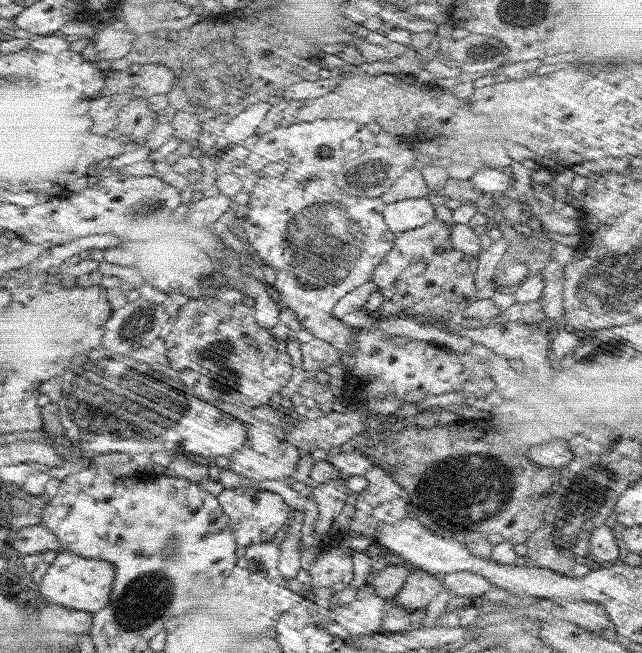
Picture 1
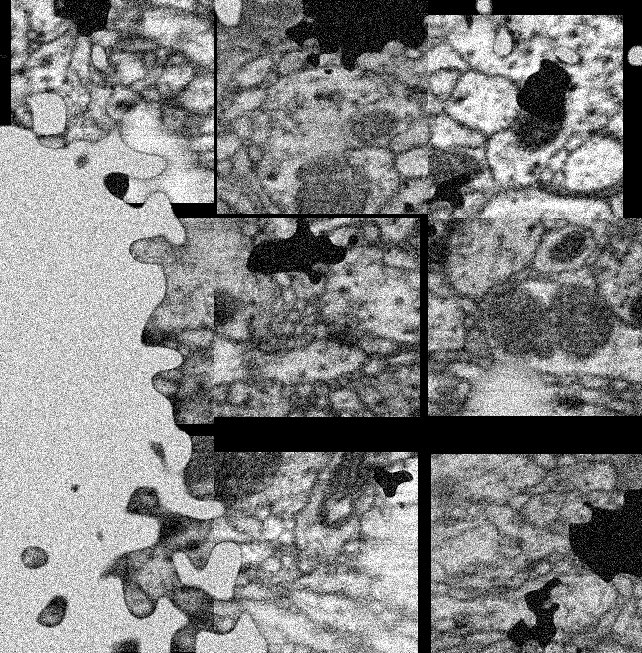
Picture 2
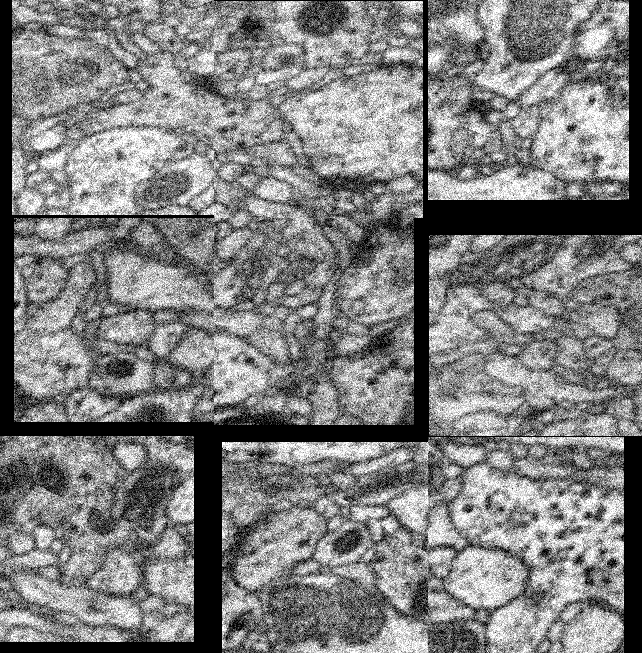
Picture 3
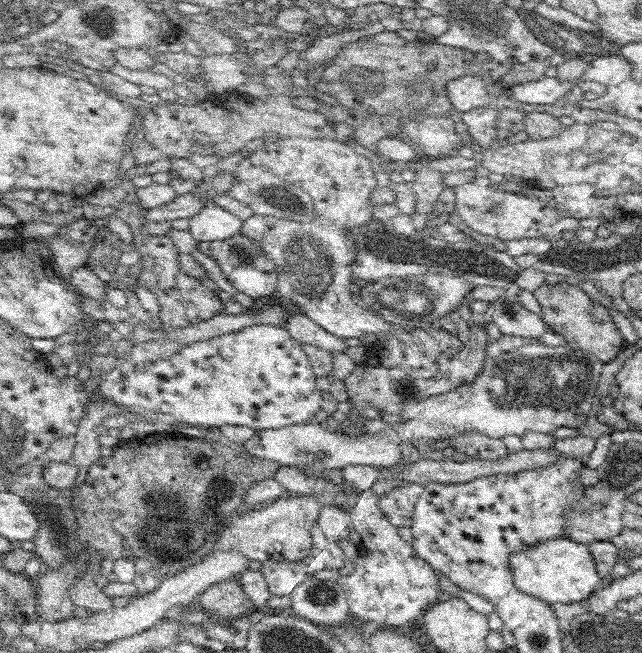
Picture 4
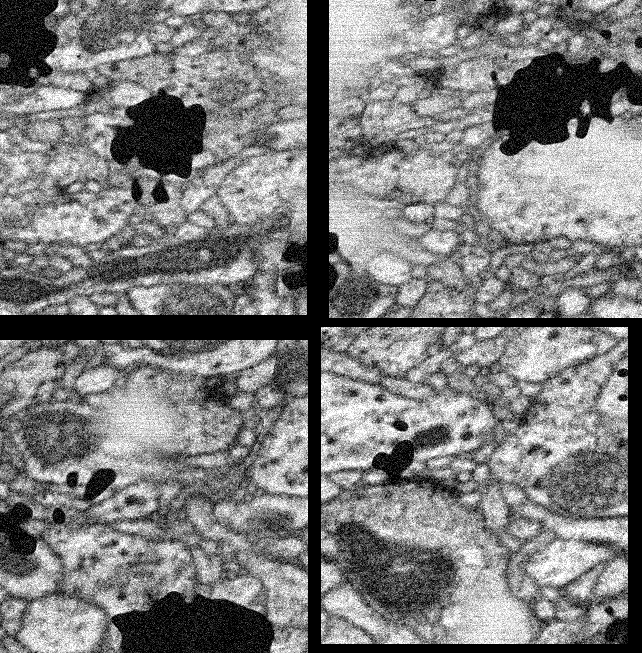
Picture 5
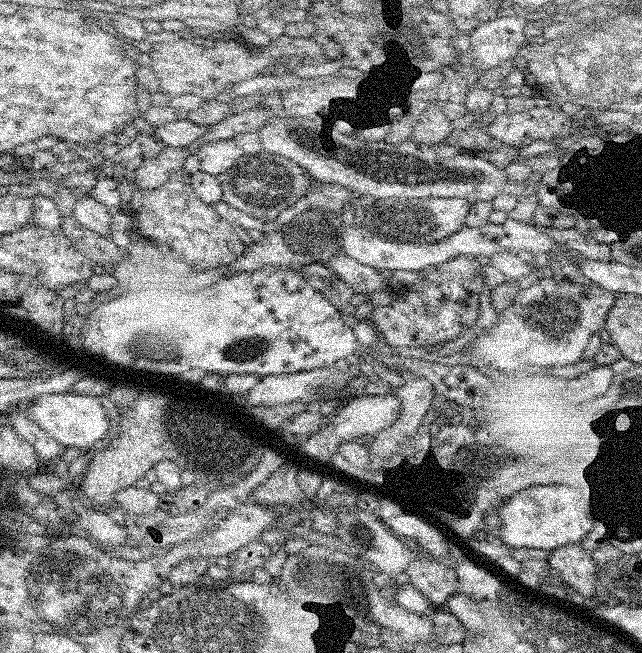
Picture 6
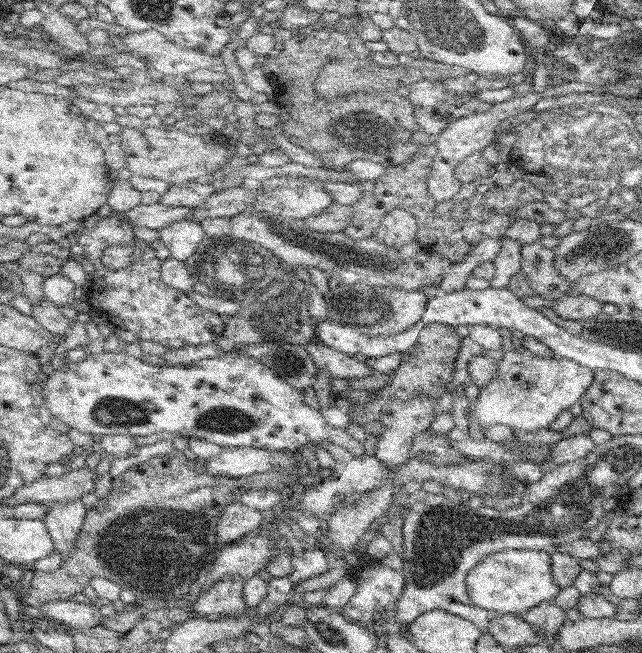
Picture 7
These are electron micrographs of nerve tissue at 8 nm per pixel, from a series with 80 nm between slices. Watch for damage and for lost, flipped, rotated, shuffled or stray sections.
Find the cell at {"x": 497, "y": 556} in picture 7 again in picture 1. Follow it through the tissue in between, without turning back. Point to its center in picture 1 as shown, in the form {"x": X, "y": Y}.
{"x": 79, "y": 585}

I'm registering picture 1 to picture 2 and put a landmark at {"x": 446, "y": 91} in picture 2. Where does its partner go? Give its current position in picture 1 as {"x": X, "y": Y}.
{"x": 45, "y": 573}

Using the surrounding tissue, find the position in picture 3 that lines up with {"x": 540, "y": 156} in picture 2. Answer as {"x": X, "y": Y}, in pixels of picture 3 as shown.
{"x": 538, "y": 629}

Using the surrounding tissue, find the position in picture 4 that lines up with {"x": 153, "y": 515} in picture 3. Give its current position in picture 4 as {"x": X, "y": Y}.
{"x": 42, "y": 532}

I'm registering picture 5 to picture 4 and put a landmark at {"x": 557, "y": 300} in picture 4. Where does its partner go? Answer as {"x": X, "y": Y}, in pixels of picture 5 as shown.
{"x": 55, "y": 355}

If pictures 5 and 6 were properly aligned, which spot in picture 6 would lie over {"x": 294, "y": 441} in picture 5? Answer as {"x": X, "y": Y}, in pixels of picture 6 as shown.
{"x": 301, "y": 310}

